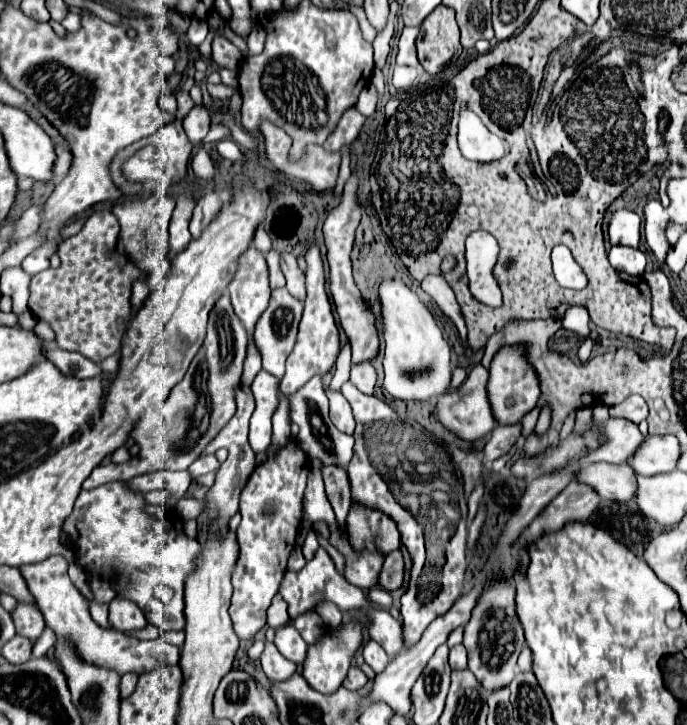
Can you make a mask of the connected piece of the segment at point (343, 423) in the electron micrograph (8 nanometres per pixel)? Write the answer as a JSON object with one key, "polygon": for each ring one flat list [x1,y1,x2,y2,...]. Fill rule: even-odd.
{"polygon":[[326,388,328,400,330,400,330,420,332,424,344,432,344,434,352,434,354,432,354,416,350,410,350,404,346,402,346,398,340,392,330,392]]}

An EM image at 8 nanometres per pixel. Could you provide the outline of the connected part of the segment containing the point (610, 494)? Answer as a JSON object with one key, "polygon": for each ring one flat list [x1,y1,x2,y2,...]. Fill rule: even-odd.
{"polygon":[[610,462,590,464,578,472,578,480,594,486,594,490,598,490,602,498,614,502,634,500,638,490,636,472,628,464,624,466,610,464]]}

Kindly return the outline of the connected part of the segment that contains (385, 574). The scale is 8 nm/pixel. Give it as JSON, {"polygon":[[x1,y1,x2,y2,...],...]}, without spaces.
{"polygon":[[396,549,385,558,378,576,378,586,392,592,392,590,402,586,402,580,404,580,403,555,399,549]]}

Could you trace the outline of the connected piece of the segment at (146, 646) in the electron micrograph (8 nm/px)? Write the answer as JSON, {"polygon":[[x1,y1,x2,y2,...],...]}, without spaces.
{"polygon":[[50,556,34,566,22,566,20,572,28,582,28,588,36,598,40,612,44,614,46,626,52,628,56,636,68,638,86,662,114,668,120,674,126,672,142,674,146,670,154,670,154,666,160,664,178,664,180,650,164,640,138,640,118,630,100,628,88,614,86,598,76,590,76,586,68,578,68,562,64,556]]}

